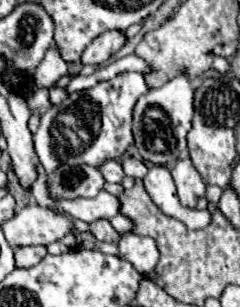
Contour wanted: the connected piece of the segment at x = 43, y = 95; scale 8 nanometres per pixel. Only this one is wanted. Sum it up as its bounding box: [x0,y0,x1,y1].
[27,88,51,110]

